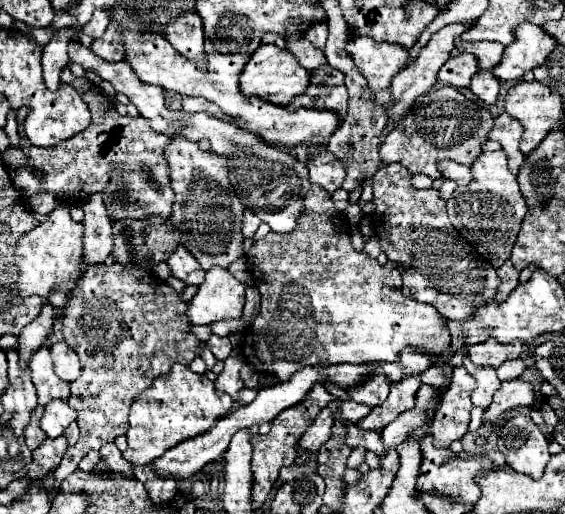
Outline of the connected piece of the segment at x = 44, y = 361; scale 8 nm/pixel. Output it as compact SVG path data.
M42 347L36 355L30 359L30 371L32 371L32 383L38 391L38 403L46 405L52 399L66 401L70 397L70 383L56 377L52 369L52 359L48 347Z

